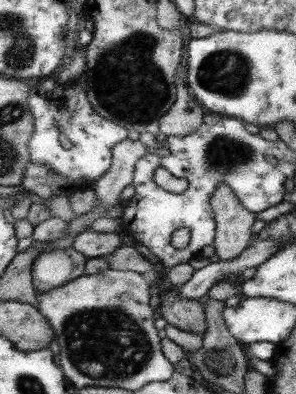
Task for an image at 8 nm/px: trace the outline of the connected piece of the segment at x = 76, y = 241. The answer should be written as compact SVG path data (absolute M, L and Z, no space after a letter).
M85 230L74 237L71 247L86 258L90 258L111 255L111 252L117 250L121 244L123 239L117 233Z

